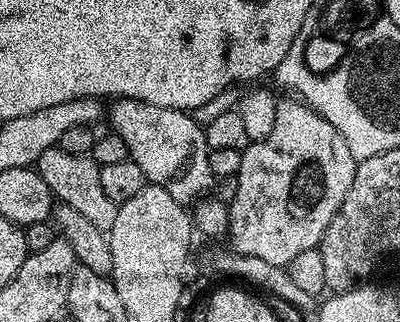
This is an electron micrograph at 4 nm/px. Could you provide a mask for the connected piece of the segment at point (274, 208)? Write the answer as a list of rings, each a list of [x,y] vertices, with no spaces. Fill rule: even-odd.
[[[278,100],[277,110],[275,111],[275,127],[271,131],[271,135],[267,135],[267,139],[263,139],[262,141],[250,141],[248,147],[243,150],[241,154],[241,166],[237,172],[239,192],[235,194],[233,201],[228,202],[229,231],[227,241],[233,244],[230,245],[232,252],[242,253],[243,255],[255,255],[259,259],[267,259],[267,263],[275,263],[276,265],[283,266],[289,266],[291,261],[295,259],[295,255],[299,255],[302,251],[311,251],[320,246],[323,235],[331,223],[331,219],[335,219],[335,215],[339,211],[339,207],[343,203],[347,191],[351,191],[351,183],[355,179],[358,162],[358,158],[355,156],[355,150],[347,147],[347,139],[343,139],[341,132],[339,132],[322,113],[317,112],[313,106],[306,104],[304,100],[296,100],[297,101]]]

